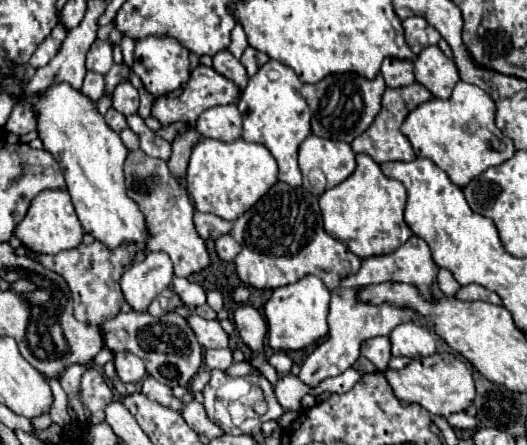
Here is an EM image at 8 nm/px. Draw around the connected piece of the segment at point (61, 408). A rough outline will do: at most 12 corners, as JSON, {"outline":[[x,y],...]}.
{"outline":[[45,376],[53,392],[49,416],[55,424],[67,426],[67,394],[59,380]]}

